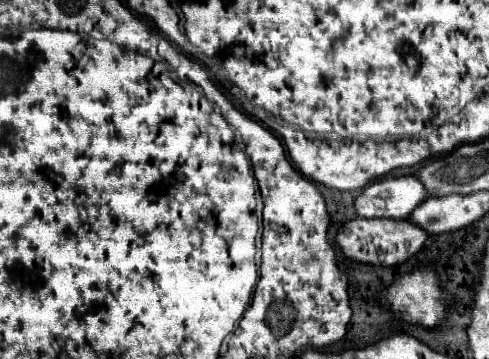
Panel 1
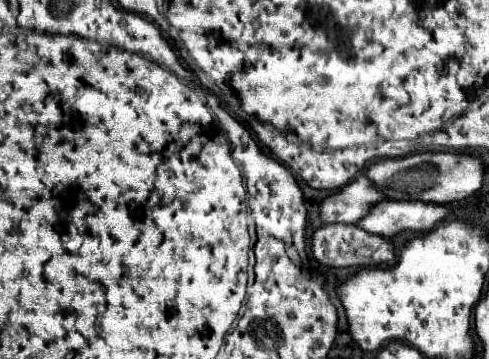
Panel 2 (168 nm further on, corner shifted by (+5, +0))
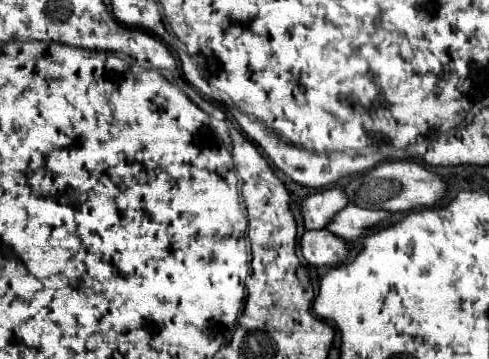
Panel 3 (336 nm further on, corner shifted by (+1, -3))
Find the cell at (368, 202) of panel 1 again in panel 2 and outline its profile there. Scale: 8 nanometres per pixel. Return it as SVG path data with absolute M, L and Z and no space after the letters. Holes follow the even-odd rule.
M361 173L337 193L331 193L319 203L319 217L323 223L357 223L367 209L385 197Z

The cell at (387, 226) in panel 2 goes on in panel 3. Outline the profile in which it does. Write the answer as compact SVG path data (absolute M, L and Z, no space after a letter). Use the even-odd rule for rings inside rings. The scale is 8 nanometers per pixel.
M349 204L343 212L339 212L335 222L327 226L327 230L331 230L333 234L345 240L357 240L369 228L375 228L389 218L391 218L391 212L387 210L371 210L371 208L361 208L357 204Z

